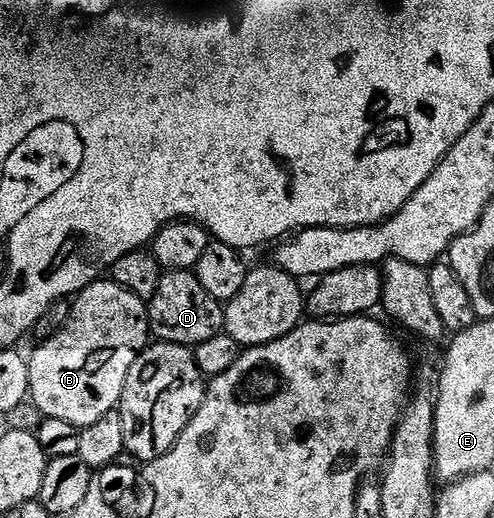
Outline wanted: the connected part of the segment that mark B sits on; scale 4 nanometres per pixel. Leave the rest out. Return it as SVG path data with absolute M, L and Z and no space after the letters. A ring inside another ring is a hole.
M101 279L88 286L75 298L70 317L52 336L50 343L38 348L29 358L30 383L28 384L29 400L33 404L42 421L58 421L67 424L83 425L89 419L104 413L105 409L118 403L120 381L128 363L132 360L132 341L128 341L128 333L136 333L136 341L140 341L140 319L146 317L146 305L130 289L124 289L112 279Z

